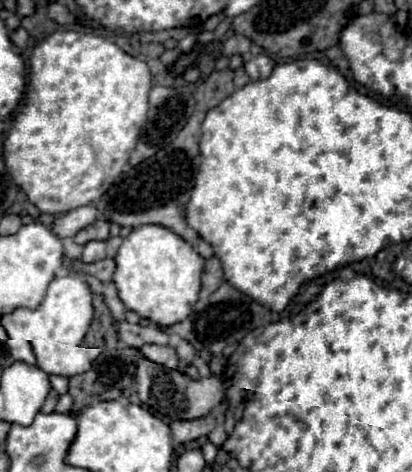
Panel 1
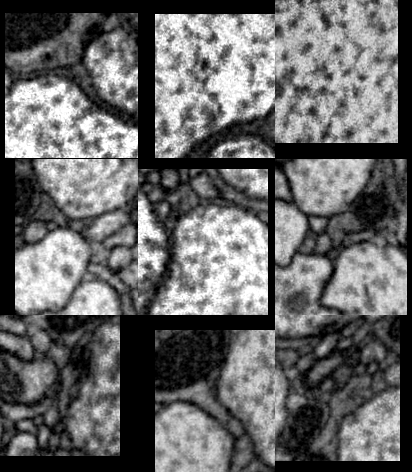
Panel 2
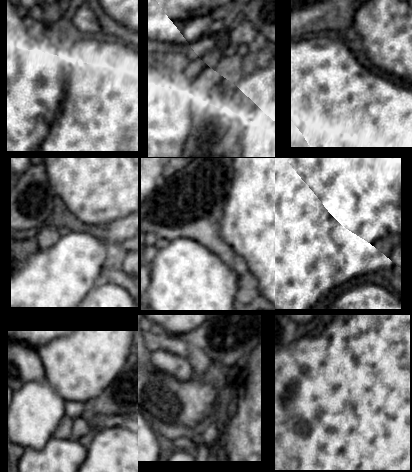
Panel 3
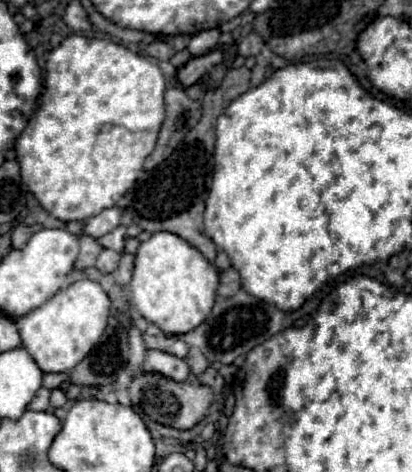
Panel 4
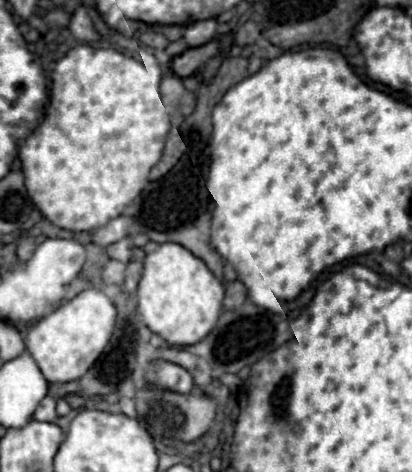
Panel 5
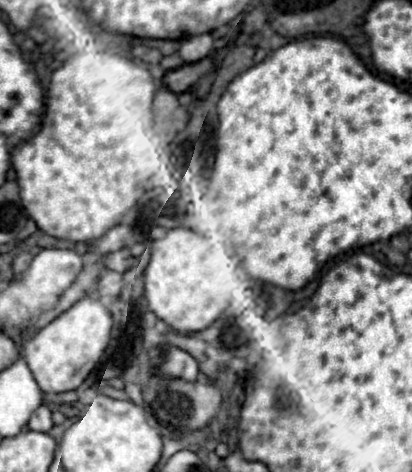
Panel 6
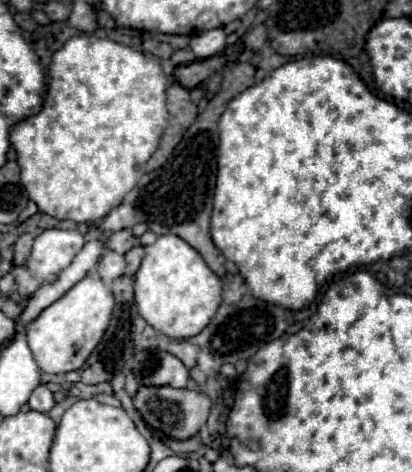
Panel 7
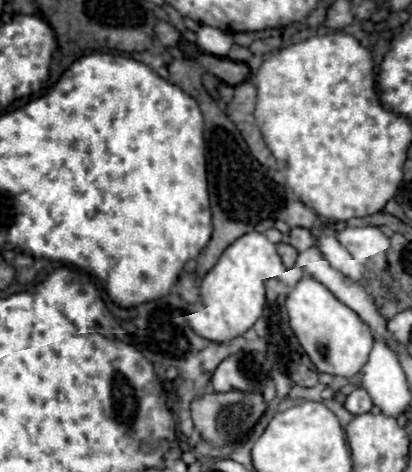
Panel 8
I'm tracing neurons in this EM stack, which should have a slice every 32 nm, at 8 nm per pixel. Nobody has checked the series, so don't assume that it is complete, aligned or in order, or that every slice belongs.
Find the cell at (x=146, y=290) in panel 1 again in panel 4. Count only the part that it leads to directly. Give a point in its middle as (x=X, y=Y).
(x=173, y=285)

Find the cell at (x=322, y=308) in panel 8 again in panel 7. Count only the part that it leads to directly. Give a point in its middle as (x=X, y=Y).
(x=62, y=338)

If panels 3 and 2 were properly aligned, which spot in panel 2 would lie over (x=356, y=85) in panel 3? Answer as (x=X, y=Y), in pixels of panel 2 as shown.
(x=86, y=122)

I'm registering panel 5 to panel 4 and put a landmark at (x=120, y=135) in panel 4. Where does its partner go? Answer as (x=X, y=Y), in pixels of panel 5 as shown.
(x=125, y=145)

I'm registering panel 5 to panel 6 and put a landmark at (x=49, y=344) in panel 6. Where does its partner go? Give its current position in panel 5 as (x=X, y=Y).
(x=54, y=334)

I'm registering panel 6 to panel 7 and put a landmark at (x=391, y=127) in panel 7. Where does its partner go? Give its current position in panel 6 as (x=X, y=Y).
(x=391, y=107)

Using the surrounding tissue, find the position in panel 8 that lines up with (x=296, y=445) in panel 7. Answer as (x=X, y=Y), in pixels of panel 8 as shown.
(x=103, y=448)

